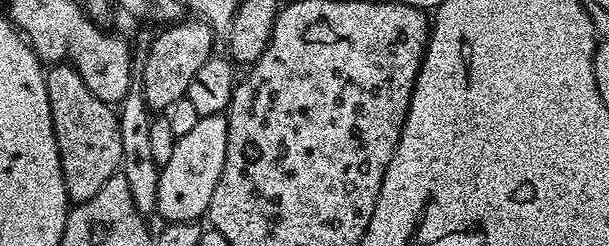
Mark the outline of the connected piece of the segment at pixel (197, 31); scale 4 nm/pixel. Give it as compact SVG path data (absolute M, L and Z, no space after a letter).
M179 20L162 28L166 30L160 32L158 30L157 33L154 34L143 76L143 96L147 107L149 107L151 111L165 112L170 109L172 104L176 104L176 100L185 98L186 89L192 80L192 76L196 76L196 72L200 72L200 64L204 64L212 57L213 50L210 49L213 48L214 39L216 39L214 30L202 20L193 20L194 22L186 21L187 20Z

